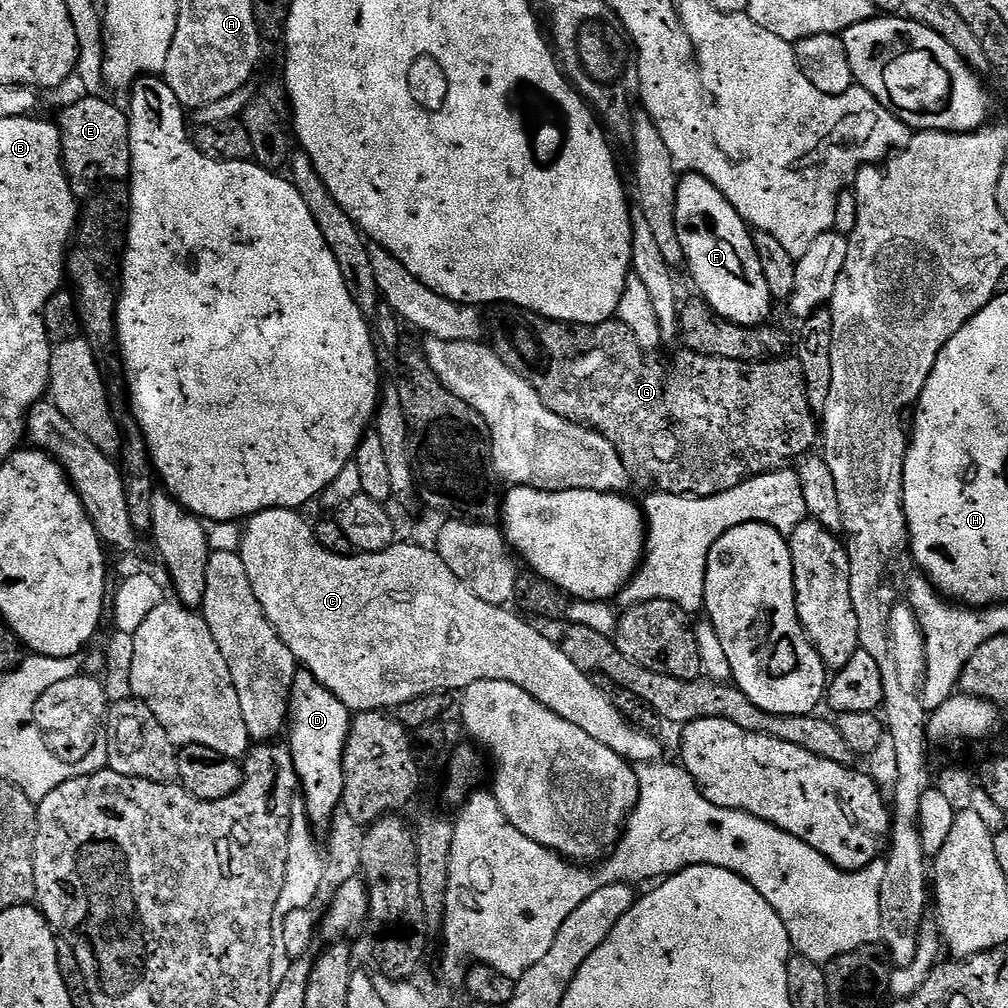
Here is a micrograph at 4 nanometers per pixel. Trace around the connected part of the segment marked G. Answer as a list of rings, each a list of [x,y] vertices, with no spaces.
[[[504,306],[497,307],[492,316],[496,323],[496,341],[494,347],[500,353],[500,357],[522,378],[534,386],[534,390],[542,398],[544,405],[556,414],[574,422],[583,424],[584,427],[600,432],[609,442],[616,447],[624,465],[628,467],[629,477],[636,480],[642,487],[652,492],[669,492],[675,496],[713,496],[722,494],[734,486],[738,486],[743,480],[749,480],[751,476],[761,476],[767,472],[775,472],[783,469],[787,460],[793,462],[809,455],[812,448],[818,444],[818,416],[812,413],[812,404],[808,401],[808,384],[803,372],[803,367],[796,358],[765,358],[759,362],[751,360],[731,360],[730,358],[718,358],[717,356],[700,356],[692,351],[680,350],[676,361],[668,365],[666,361],[659,360],[655,351],[644,349],[638,342],[635,334],[629,330],[623,322],[617,318],[607,320],[601,324],[567,324],[561,320],[548,320],[536,312],[517,311],[516,317],[511,320],[508,317],[509,309]]]

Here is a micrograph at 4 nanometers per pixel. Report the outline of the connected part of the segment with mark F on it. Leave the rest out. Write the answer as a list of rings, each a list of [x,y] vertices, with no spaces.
[[[684,172],[679,177],[676,185],[676,229],[682,242],[686,269],[696,283],[695,291],[704,298],[713,312],[735,324],[759,326],[765,323],[772,312],[774,301],[766,282],[766,274],[762,274],[762,262],[758,262],[758,250],[752,241],[753,229],[724,197],[722,190],[710,182],[710,178],[697,172]]]

